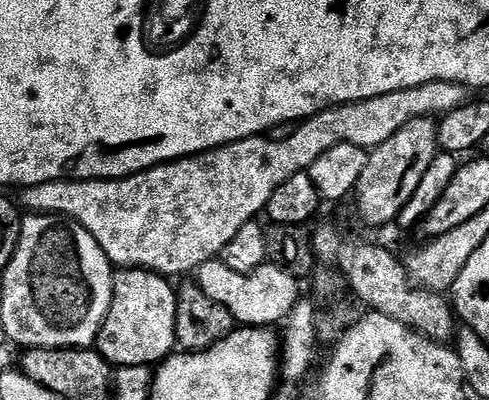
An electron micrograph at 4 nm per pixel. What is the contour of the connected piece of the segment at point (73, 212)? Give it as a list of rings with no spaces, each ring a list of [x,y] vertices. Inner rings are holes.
[[[430,82],[417,88],[401,92],[389,92],[385,96],[375,96],[360,102],[346,102],[343,106],[331,106],[320,114],[314,114],[302,124],[292,129],[289,140],[271,140],[268,136],[246,138],[228,146],[218,146],[204,154],[194,154],[191,158],[181,158],[178,162],[164,162],[140,174],[128,178],[84,178],[46,182],[36,186],[25,186],[18,191],[17,202],[24,211],[33,214],[54,214],[60,218],[70,218],[81,224],[101,244],[101,252],[115,268],[152,270],[154,274],[194,275],[206,262],[218,259],[227,245],[245,228],[245,224],[256,221],[269,204],[269,196],[289,180],[289,176],[310,171],[311,165],[329,148],[339,144],[353,144],[365,151],[373,151],[385,144],[391,136],[397,136],[405,124],[418,118],[434,119],[466,106],[469,101],[468,87],[458,82]]]

